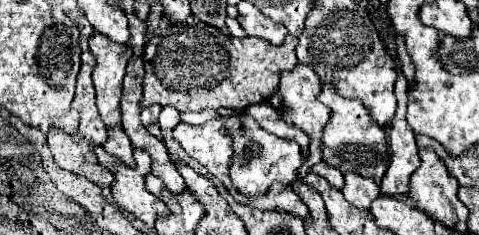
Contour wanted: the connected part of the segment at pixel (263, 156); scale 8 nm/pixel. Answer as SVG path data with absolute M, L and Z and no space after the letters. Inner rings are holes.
M240 114L234 118L222 118L226 124L226 130L234 138L234 158L230 166L230 178L238 192L242 192L248 198L262 196L272 182L290 184L298 176L298 168L302 166L302 154L300 146L294 140L278 138L258 126L254 118L248 114Z

